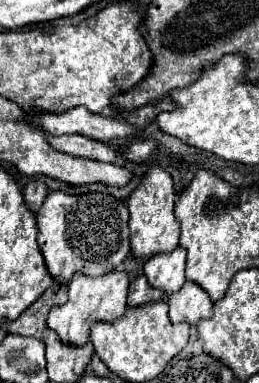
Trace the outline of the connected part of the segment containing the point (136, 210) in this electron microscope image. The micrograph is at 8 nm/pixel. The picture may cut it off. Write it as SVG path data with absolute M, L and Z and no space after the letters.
M152 163L142 183L128 199L130 245L134 259L144 263L158 253L172 253L178 247L178 225L174 219L174 203L176 203L176 191L170 173L164 167Z

